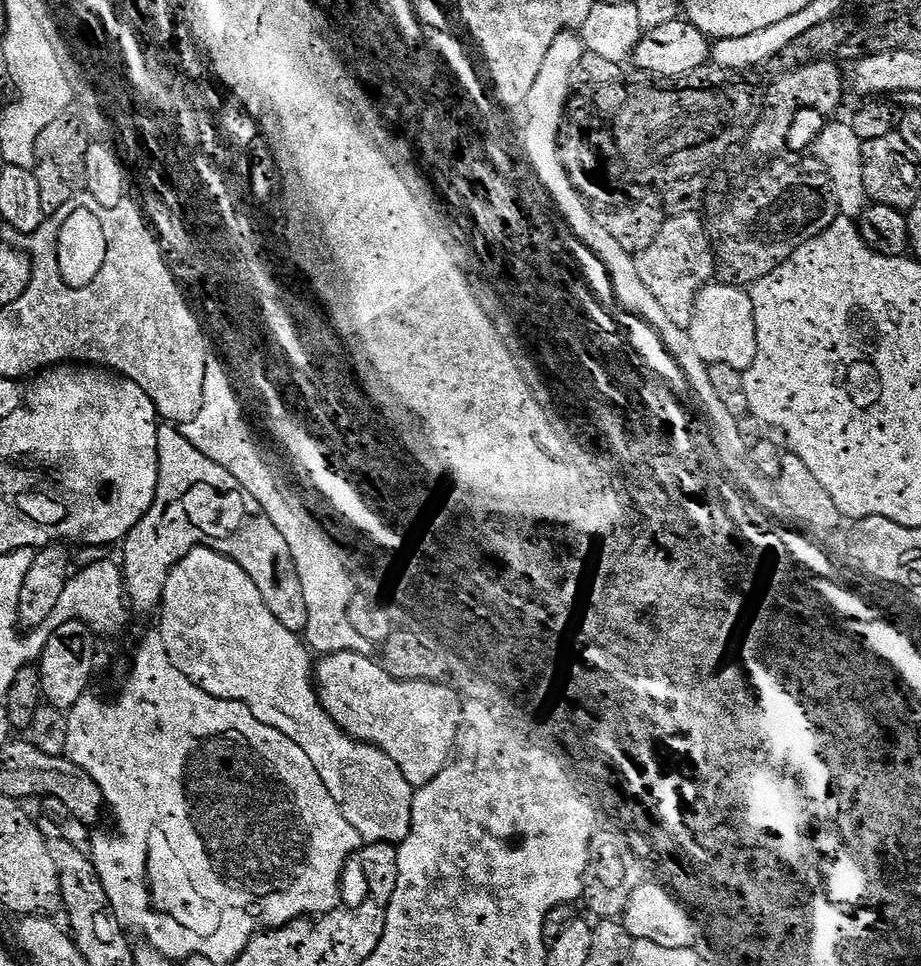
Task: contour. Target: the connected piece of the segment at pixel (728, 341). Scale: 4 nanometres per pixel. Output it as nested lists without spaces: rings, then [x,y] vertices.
[[[709,282],[705,284],[703,290],[696,294],[696,302],[692,305],[690,313],[692,321],[686,324],[686,329],[696,353],[707,365],[725,364],[743,370],[752,365],[758,354],[758,334],[756,333],[756,315],[754,314],[752,293],[731,282],[716,283]]]

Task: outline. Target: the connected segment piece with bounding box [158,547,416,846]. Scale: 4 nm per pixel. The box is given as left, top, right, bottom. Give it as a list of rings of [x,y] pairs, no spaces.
[[[197,547],[168,571],[159,616],[158,633],[174,666],[207,694],[242,702],[250,708],[258,722],[286,734],[290,742],[298,742],[310,762],[314,762],[318,778],[326,782],[330,798],[334,798],[342,814],[346,814],[346,822],[358,830],[361,841],[398,846],[408,837],[416,793],[406,780],[406,774],[402,774],[398,762],[394,762],[390,754],[374,744],[363,744],[346,735],[334,718],[330,718],[322,706],[320,693],[316,691],[313,653],[297,633],[286,630],[286,626],[270,614],[270,606],[266,606],[258,586],[254,586],[250,574],[246,574],[242,566],[214,550]]]

